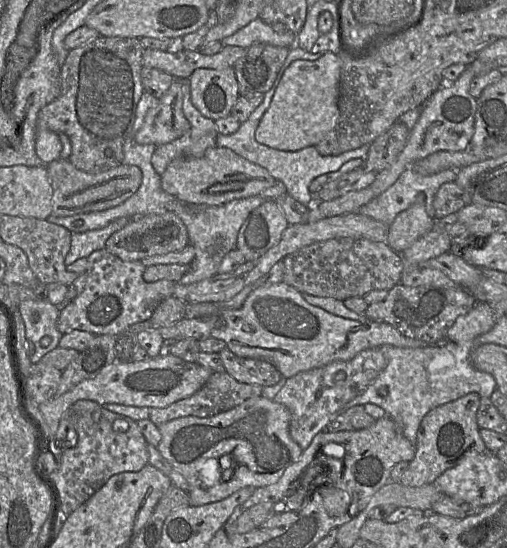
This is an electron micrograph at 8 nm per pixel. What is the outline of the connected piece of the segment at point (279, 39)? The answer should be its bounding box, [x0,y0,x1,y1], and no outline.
[221,17,297,48]

